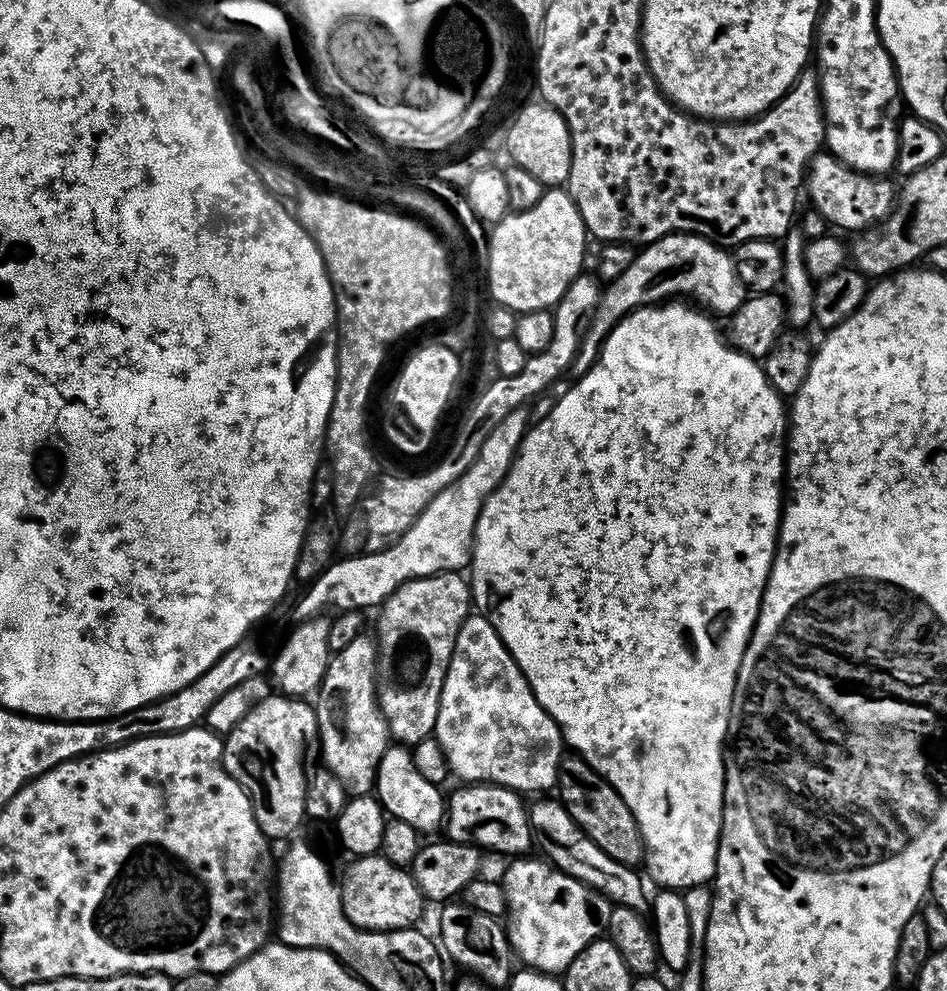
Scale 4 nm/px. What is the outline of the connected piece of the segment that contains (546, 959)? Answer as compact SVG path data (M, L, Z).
M516 858L512 865L504 872L504 880L502 879L502 887L504 889L504 903L506 905L506 921L508 920L508 930L506 930L506 937L511 947L511 951L518 957L520 955L521 965L527 966L539 973L560 974L564 969L570 966L570 962L574 962L574 958L583 948L589 947L597 939L596 936L601 935L602 925L608 919L608 910L610 907L609 901L601 897L600 893L595 892L594 889L589 888L587 884L583 884L581 880L575 880L566 875L565 872L560 871L559 868L553 866L551 863L540 860L524 860L528 858Z

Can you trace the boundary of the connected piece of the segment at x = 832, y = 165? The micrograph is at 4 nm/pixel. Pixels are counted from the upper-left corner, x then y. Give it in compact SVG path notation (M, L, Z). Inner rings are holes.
M827 150L817 151L809 159L802 184L806 189L806 196L808 192L809 201L807 203L816 208L818 214L822 214L822 218L826 218L833 229L845 228L846 231L852 232L851 234L859 234L877 227L892 212L894 201L898 196L897 189L895 187L892 189L892 184L888 178L880 174L856 172Z

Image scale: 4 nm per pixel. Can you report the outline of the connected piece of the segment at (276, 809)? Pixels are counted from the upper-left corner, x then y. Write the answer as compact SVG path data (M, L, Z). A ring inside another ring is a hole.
M269 694L252 704L223 737L224 768L247 790L258 826L273 841L290 835L300 823L305 823L304 795L308 789L308 776L304 772L304 743L308 736L316 736L315 707L307 699L295 695Z

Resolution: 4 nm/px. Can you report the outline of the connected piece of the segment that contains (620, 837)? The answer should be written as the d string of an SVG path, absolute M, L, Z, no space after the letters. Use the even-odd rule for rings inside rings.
M568 754L561 759L556 775L558 799L574 822L610 858L629 866L636 866L645 859L646 849L640 836L640 827L622 794L602 773L595 772L579 754ZM560 792L560 793L559 793Z

